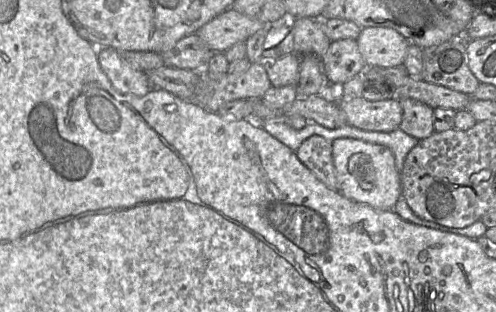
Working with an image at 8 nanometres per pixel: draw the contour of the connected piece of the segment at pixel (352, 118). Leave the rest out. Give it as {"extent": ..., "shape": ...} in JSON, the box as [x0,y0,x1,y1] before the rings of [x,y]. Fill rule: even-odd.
{"extent":[338,97,403,132],"shape":[[[363,97],[343,99],[338,106],[344,112],[348,125],[364,131],[392,132],[399,129],[403,109],[399,98],[368,101]]]}

